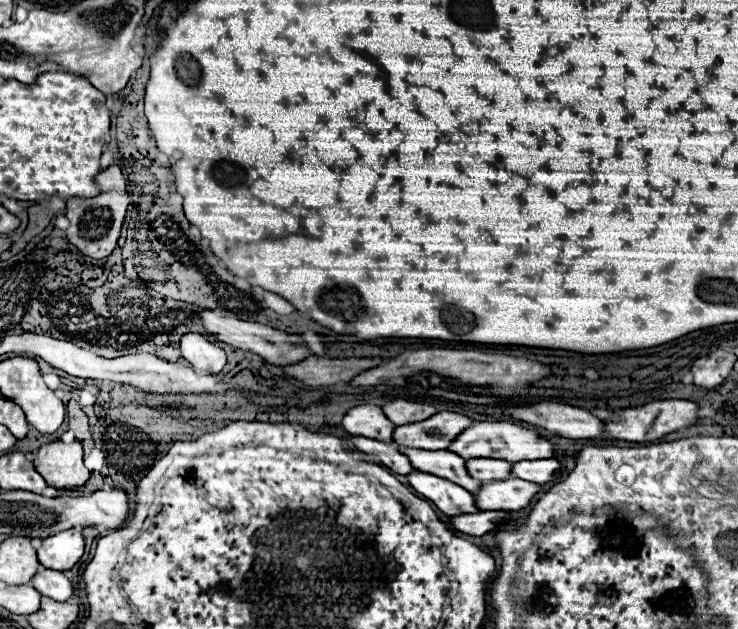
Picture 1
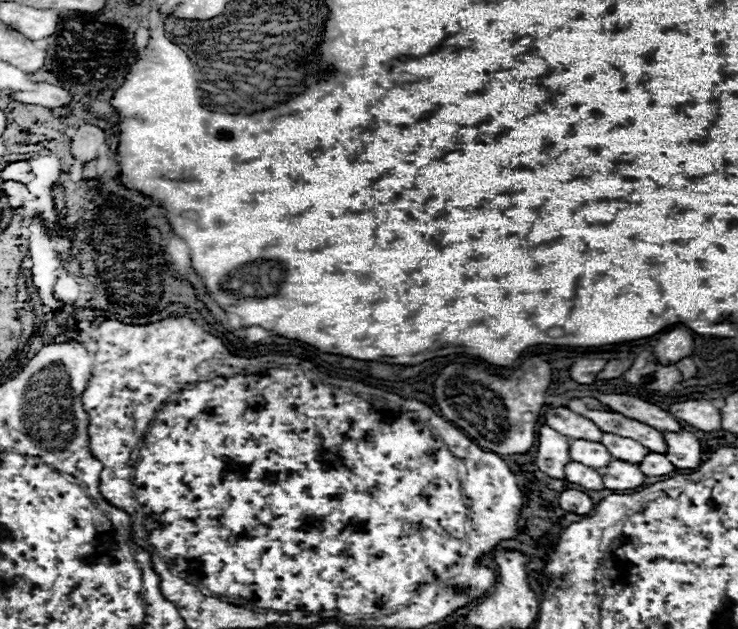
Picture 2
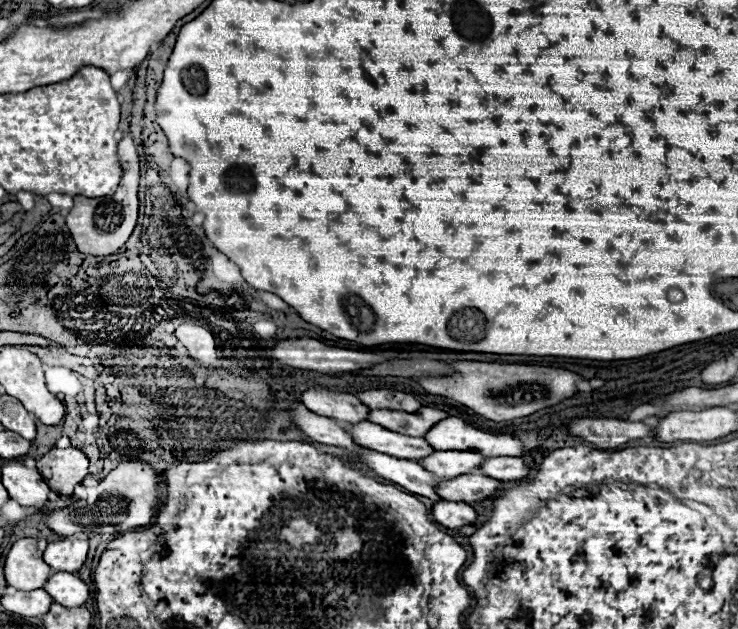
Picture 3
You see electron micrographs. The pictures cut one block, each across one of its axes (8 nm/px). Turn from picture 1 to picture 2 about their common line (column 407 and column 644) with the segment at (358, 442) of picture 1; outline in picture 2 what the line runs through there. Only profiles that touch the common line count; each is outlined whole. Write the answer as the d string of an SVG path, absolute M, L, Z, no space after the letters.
M650 452L648 456L644 456L638 468L644 472L644 476L668 476L670 472L676 470L672 462L666 458L666 454L658 454L658 452Z

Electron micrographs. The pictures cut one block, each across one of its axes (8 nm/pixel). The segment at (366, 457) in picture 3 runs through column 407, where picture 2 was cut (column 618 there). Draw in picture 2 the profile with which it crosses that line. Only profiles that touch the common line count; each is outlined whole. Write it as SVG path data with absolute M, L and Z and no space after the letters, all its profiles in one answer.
M612 460L608 466L602 468L604 486L610 490L626 490L642 486L644 474L636 468L636 464L624 460Z

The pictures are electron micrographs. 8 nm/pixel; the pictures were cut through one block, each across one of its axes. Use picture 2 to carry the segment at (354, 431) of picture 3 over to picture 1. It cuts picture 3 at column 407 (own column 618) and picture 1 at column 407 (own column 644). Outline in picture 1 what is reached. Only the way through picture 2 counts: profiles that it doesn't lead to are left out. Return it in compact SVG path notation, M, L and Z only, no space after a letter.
M400 446L400 450L412 460L414 468L420 472L432 472L436 476L444 476L446 480L452 480L462 488L468 488L468 492L476 492L476 488L482 486L480 480L468 476L468 470L464 466L466 460L454 452L448 452L448 450L428 452L428 450L404 448L404 446Z

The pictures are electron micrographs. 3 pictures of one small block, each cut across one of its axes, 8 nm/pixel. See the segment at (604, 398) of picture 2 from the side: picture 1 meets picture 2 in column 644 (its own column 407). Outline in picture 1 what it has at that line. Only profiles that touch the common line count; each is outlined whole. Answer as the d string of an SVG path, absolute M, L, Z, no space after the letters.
M392 400L392 402L384 404L382 410L396 426L422 422L422 420L426 420L438 412L430 404L416 404L416 402L408 402L408 400Z

